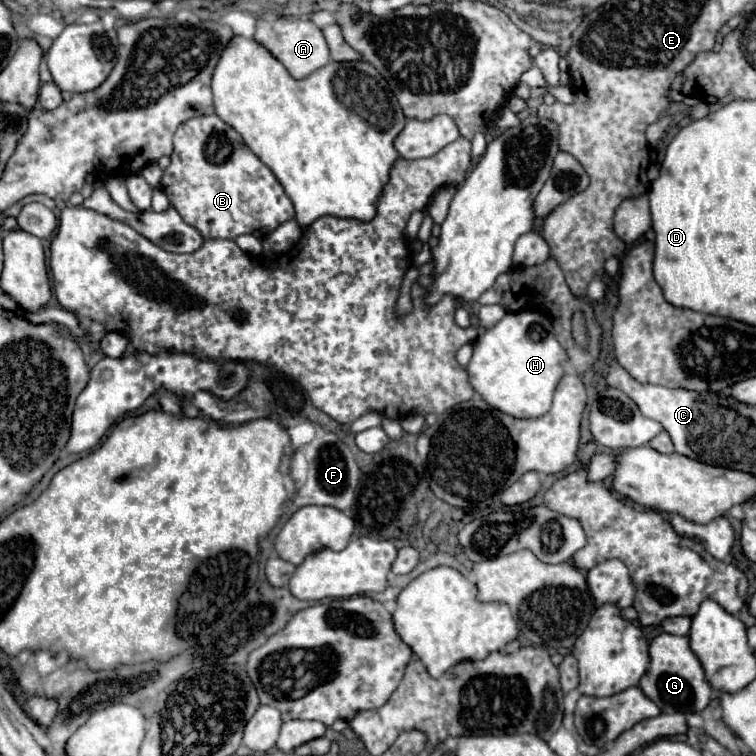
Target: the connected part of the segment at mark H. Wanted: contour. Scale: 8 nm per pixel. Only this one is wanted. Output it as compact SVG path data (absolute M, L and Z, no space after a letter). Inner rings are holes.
M519 311L519 313L507 313L497 325L479 333L479 337L473 343L473 355L467 365L467 373L471 387L493 409L499 409L517 419L535 419L549 411L553 391L565 373L565 361L567 361L565 349L555 339L553 325L549 323L549 319L539 311Z

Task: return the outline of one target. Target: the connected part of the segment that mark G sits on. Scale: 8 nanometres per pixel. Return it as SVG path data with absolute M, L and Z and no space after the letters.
M661 633L649 643L649 669L639 681L639 689L663 711L677 711L677 713L699 713L711 701L711 685L703 677L703 669L699 659L689 647L689 637Z

